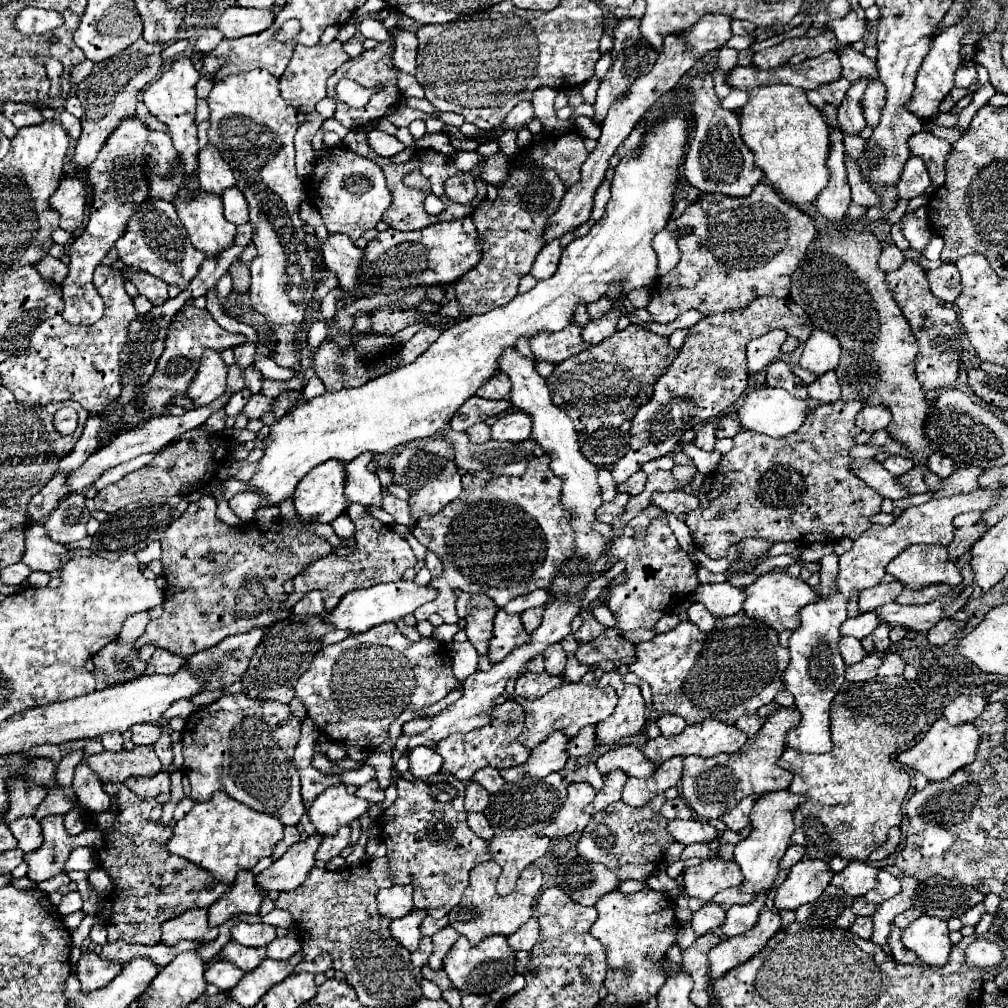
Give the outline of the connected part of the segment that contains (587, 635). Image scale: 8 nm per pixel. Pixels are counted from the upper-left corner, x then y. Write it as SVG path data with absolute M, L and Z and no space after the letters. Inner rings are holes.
M602 592L594 602L590 602L590 606L588 606L586 610L582 610L582 620L584 620L584 622L582 622L580 630L574 634L574 638L576 638L580 644L594 640L596 636L600 636L600 634L606 630L606 626L602 626L602 624L592 616L592 610L594 610L596 606L602 606L602 604L606 604L604 592Z

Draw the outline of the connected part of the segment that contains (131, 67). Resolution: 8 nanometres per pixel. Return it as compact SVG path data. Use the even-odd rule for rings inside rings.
M138 38L132 46L118 52L116 56L96 62L92 72L76 86L76 96L82 102L82 136L78 140L74 160L78 166L90 166L98 152L102 150L108 136L118 128L124 118L132 118L136 114L138 94L158 78L162 70L162 44L148 44L144 38Z

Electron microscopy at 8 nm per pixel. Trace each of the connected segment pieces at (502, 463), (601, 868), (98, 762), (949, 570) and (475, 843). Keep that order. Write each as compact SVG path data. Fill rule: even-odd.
M452 428L444 430L444 438L456 450L456 466L464 468L466 472L488 470L494 474L522 476L534 450L532 440L524 440L520 444L488 440L484 444L476 444L466 436L466 432L454 432Z
M568 834L566 838L552 838L552 844L550 844L552 848L548 848L544 858L536 860L534 864L542 868L546 886L558 886L564 894L568 894L574 902L578 902L582 906L594 906L604 894L618 890L620 880L604 864L594 864L594 862L584 860L576 852L578 838L580 838L580 834Z
M136 746L124 752L102 752L88 758L102 782L124 782L130 776L152 776L160 772L162 764L152 746Z
M930 544L908 546L886 566L886 572L910 590L922 590L934 584L958 586L962 582L962 574L948 560L946 548Z
M434 774L428 780L404 780L400 778L396 784L398 798L396 802L384 810L378 818L380 838L388 848L388 868L394 884L410 884L414 888L414 908L424 908L430 916L442 918L446 916L462 898L462 892L468 886L468 874L470 870L490 860L488 856L488 842L480 840L466 824L466 810L464 810L464 782L460 782L456 776L444 776Z

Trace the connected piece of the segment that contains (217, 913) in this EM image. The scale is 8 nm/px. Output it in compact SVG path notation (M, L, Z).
M250 870L238 872L234 884L208 908L208 924L220 926L238 914L258 914L262 892L254 884L254 874Z

